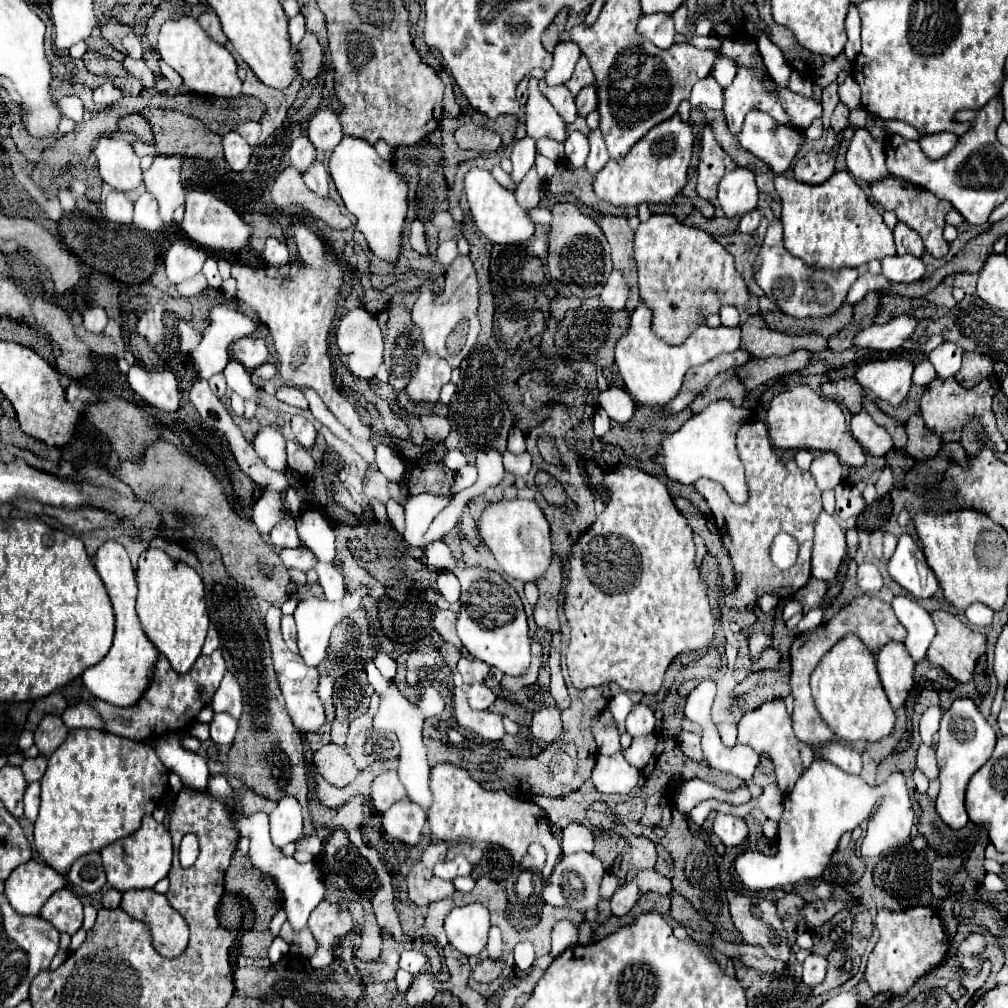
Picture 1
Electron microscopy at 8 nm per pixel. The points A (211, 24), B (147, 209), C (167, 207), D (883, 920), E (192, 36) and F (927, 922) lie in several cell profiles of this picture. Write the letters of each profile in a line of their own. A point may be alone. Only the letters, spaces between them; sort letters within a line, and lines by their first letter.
A
B
C
D F
E

